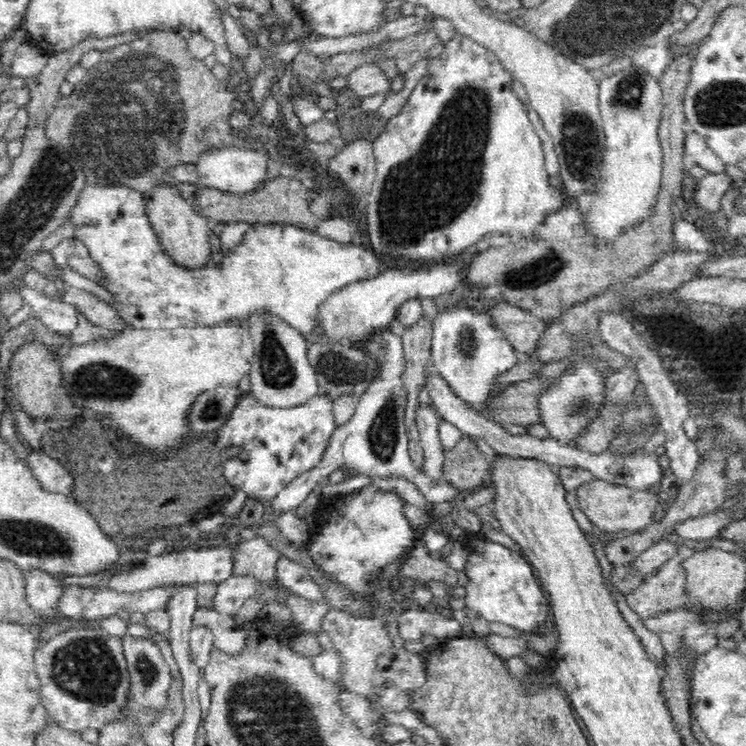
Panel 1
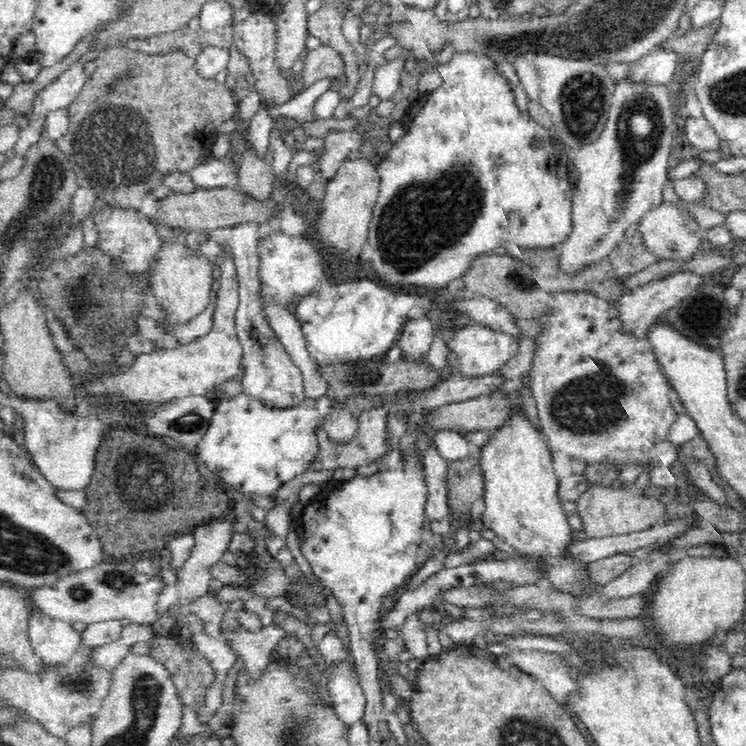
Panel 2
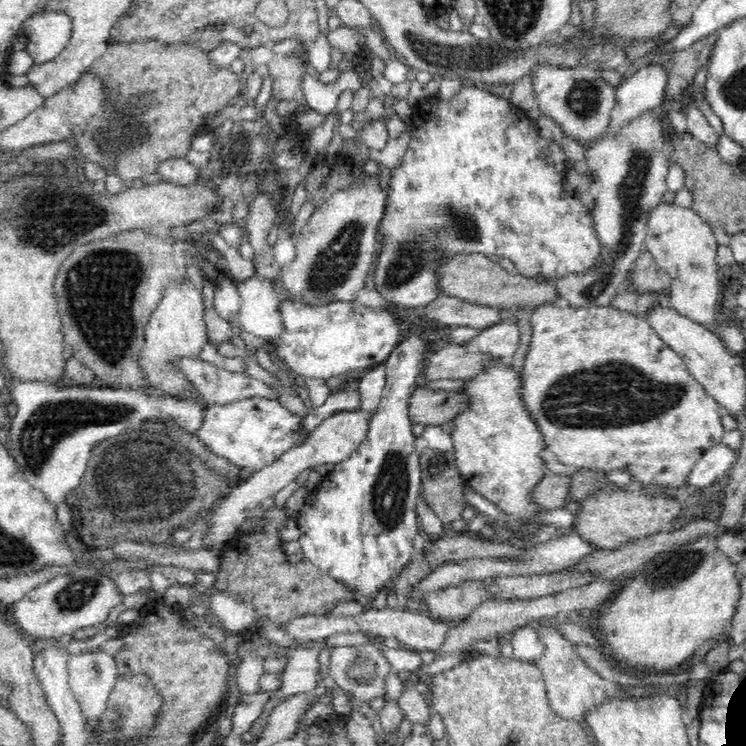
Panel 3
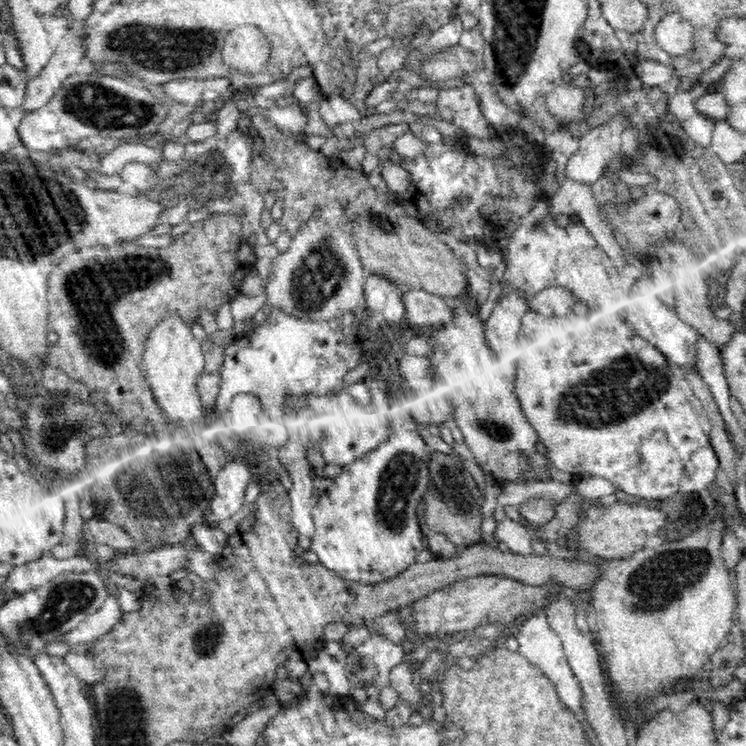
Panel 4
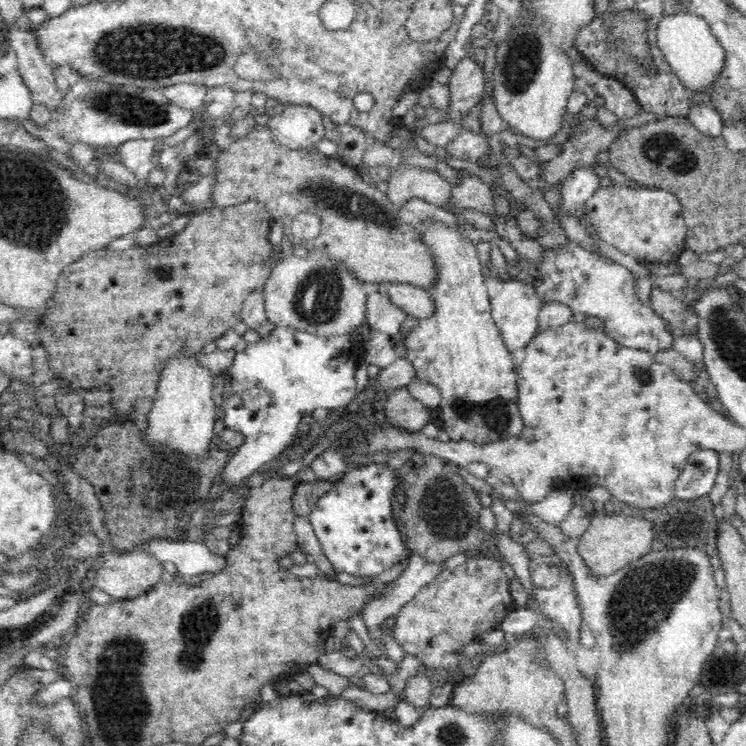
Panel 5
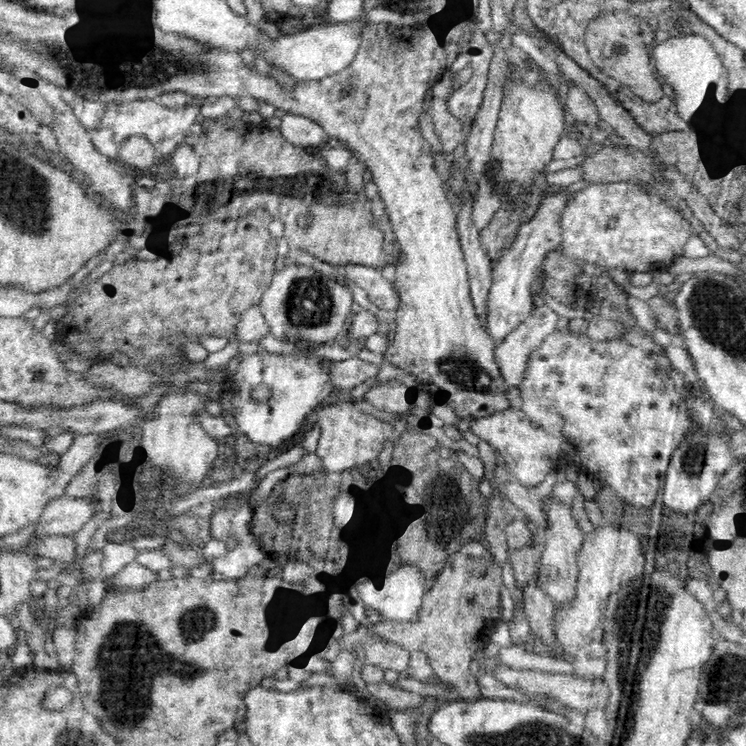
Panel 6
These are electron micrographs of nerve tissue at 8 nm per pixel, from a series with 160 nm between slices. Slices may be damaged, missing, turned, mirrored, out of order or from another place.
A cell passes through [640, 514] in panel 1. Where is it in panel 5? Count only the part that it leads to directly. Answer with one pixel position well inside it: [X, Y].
[614, 543]

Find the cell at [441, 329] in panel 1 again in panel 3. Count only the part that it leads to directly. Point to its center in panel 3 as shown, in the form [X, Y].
[500, 340]

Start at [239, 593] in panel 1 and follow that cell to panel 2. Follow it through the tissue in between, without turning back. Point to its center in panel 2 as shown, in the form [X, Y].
[208, 608]

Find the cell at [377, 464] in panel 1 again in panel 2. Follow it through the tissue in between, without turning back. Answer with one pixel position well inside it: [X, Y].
[372, 442]

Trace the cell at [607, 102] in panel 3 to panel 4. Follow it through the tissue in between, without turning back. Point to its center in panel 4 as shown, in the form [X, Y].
[567, 103]

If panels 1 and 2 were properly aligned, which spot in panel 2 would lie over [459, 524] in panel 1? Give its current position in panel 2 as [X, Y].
[457, 532]

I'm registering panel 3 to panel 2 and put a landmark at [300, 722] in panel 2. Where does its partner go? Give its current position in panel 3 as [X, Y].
[295, 711]

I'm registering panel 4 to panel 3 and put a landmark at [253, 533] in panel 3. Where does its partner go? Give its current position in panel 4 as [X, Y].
[254, 533]

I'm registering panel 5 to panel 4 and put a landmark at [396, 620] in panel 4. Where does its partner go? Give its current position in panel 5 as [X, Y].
[389, 623]

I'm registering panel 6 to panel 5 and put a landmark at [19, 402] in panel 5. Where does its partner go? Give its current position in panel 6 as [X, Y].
[15, 397]

